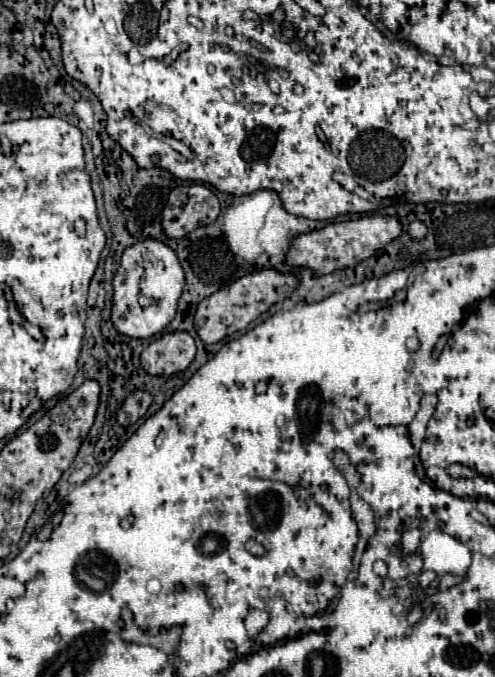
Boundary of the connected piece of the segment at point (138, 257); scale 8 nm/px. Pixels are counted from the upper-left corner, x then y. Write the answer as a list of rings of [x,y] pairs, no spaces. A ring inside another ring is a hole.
[[[143,240],[127,248],[123,252],[121,266],[113,278],[115,296],[113,296],[111,320],[115,328],[131,338],[151,338],[159,334],[175,318],[177,300],[181,296],[183,284],[185,284],[185,276],[181,264],[169,246],[157,240]],[[139,296],[155,298],[155,302],[151,306],[141,306]]]

